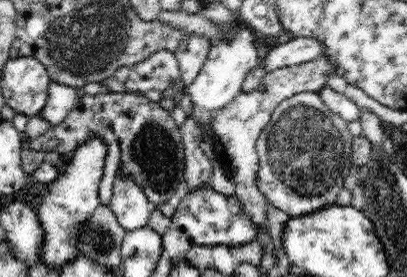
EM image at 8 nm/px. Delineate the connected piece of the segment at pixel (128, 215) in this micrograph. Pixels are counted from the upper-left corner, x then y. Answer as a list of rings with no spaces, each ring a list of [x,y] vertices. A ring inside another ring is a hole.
[[[116,173],[114,194],[108,207],[114,213],[118,224],[127,232],[132,232],[148,226],[150,214],[154,212],[156,205],[147,199],[135,182]]]

